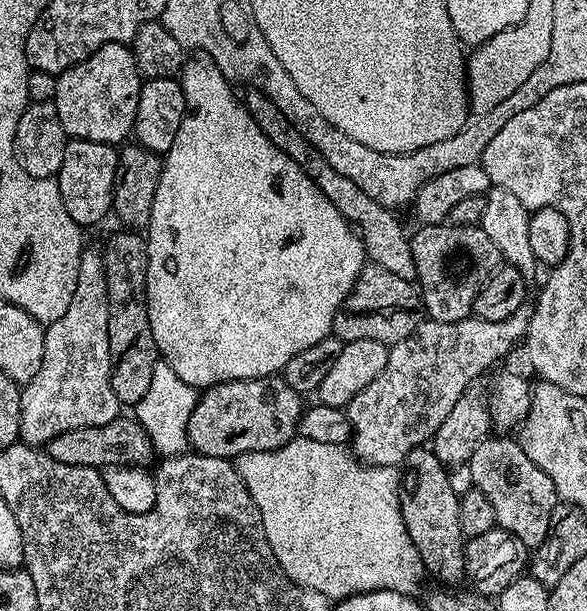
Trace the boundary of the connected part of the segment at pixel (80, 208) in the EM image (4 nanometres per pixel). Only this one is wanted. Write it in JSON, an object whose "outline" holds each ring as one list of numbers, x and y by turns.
{"outline":[[70,138,63,149,63,165,59,165,59,173,56,175,57,188,63,197,63,205,67,205,67,213,71,213,71,221,75,221,78,227,88,229,92,223,97,223,106,214,113,210,113,186,117,176,117,152,118,148,111,143,99,141,87,141,86,139]]}

